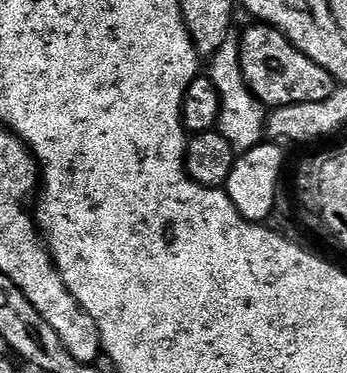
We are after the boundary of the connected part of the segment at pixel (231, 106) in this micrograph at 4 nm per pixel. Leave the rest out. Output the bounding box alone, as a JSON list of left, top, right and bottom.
[209,38,268,156]

